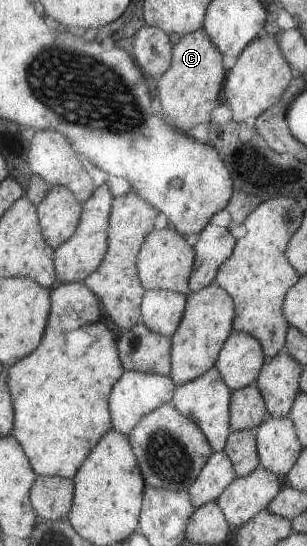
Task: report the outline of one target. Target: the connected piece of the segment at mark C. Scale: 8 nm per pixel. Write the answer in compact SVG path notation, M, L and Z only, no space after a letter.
M200 28L181 36L171 48L170 68L156 79L163 118L172 128L184 134L188 134L188 130L193 126L208 125L212 109L218 104L225 76L222 55L211 43L204 29Z

